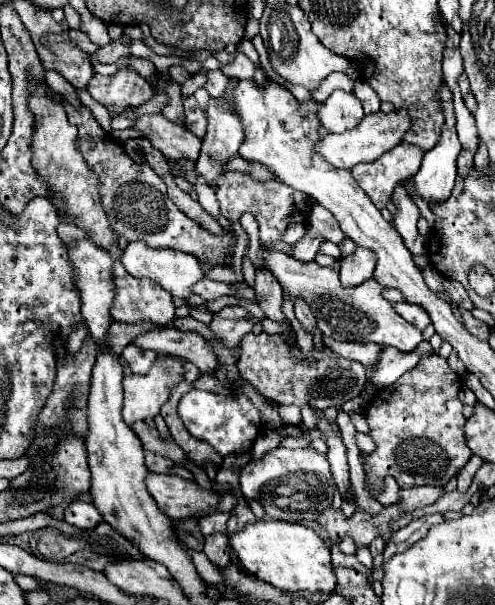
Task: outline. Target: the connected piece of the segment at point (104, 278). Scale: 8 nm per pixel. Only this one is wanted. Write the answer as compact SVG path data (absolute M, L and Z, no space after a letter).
M83 239L79 243L75 243L71 249L69 249L69 257L75 265L75 273L77 273L77 289L81 291L81 301L83 301L83 307L81 307L81 313L85 317L85 323L87 323L87 329L91 333L91 337L97 341L97 343L103 343L105 335L107 335L107 329L111 325L111 315L109 315L109 307L113 305L113 297L115 297L115 291L113 291L113 275L111 275L111 267L113 267L113 259L109 257L109 253L105 253L103 249L99 249L97 245L93 245L89 239Z

